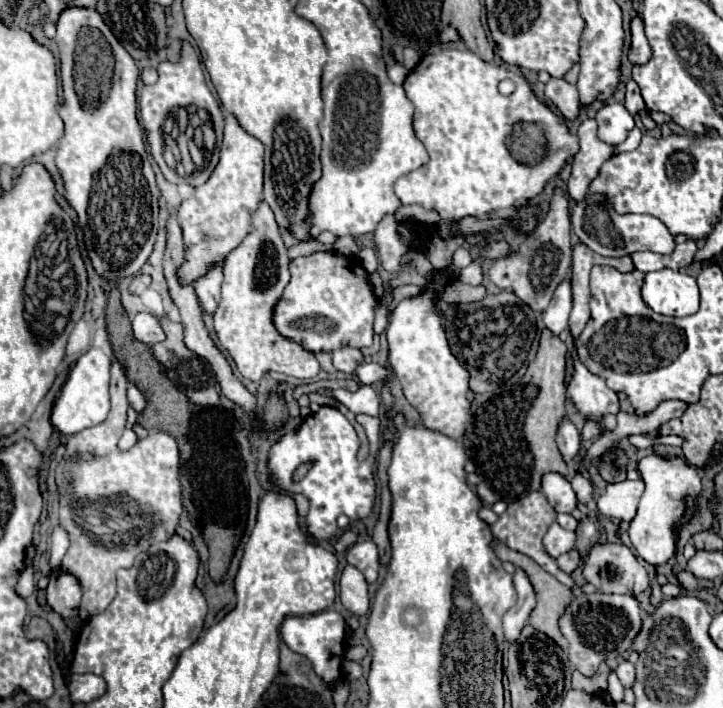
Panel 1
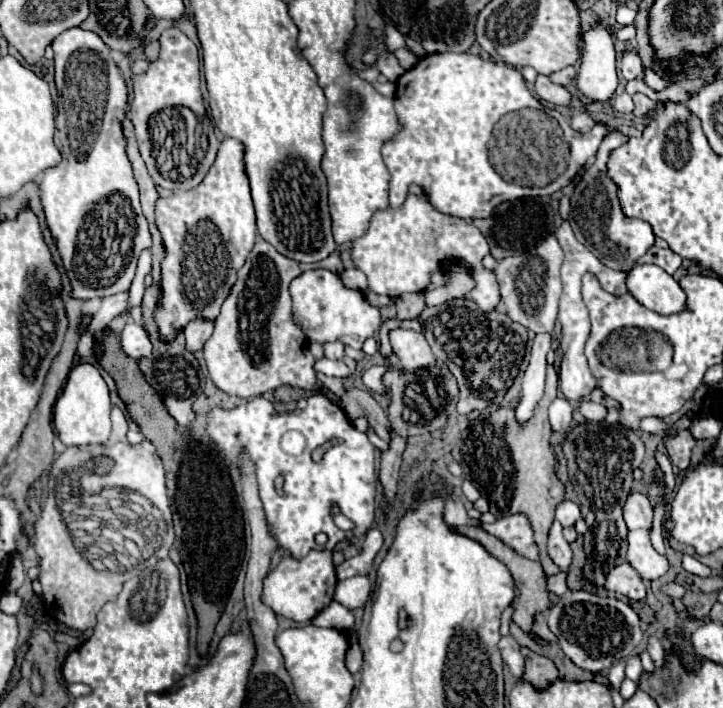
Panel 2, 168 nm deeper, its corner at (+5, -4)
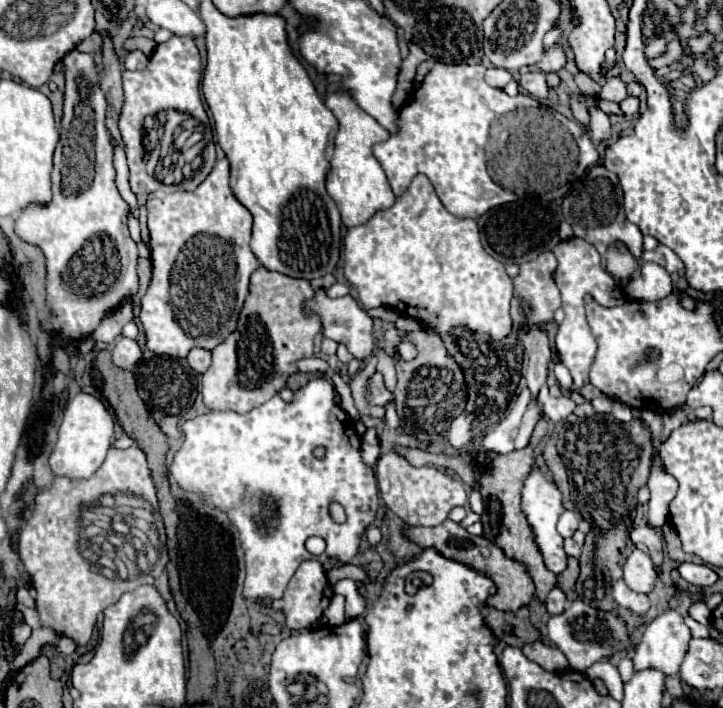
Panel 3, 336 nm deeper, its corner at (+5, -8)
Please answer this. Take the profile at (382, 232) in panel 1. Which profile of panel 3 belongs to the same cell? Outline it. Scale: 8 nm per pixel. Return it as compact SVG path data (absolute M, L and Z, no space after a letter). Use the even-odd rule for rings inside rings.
M423 174L413 178L409 190L399 196L391 208L379 210L363 226L349 228L343 240L343 252L345 278L351 286L355 286L357 298L365 310L391 306L401 316L415 318L423 322L425 328L439 334L447 332L451 326L463 326L471 332L501 340L511 332L509 302L513 298L513 284L505 272L505 266L483 250L477 222L471 218L461 220L449 214Z

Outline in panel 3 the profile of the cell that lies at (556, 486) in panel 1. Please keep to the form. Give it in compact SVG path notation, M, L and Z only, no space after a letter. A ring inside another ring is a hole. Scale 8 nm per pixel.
M565 510L565 512L561 514L561 518L559 518L557 530L559 530L559 534L561 534L563 538L569 538L569 536L575 534L579 522L581 522L581 516L579 516L577 512L573 512L573 510Z

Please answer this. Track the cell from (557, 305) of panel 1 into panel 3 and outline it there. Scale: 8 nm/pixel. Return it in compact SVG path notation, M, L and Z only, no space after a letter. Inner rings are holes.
M525 388L525 390L517 396L517 402L515 402L515 406L509 410L507 418L483 438L481 446L483 446L485 450L493 450L493 452L497 452L497 454L507 454L507 452L515 450L513 442L515 442L515 438L517 438L521 418L523 418L523 414L525 414L525 410L529 408L531 400L533 400L531 390Z

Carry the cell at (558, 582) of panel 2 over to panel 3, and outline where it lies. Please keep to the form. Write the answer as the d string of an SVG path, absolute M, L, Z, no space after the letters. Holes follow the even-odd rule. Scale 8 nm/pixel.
M555 586L555 588L549 592L547 600L545 600L547 612L549 612L549 614L561 614L561 612L565 610L565 604L567 604L565 592L563 592L559 586Z

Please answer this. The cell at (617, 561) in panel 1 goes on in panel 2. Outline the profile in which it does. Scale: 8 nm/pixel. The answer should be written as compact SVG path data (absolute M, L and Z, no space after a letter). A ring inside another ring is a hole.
M629 562L615 566L609 574L607 574L607 582L605 588L609 592L617 592L627 596L629 600L645 600L645 584L639 578L639 574L629 566Z

